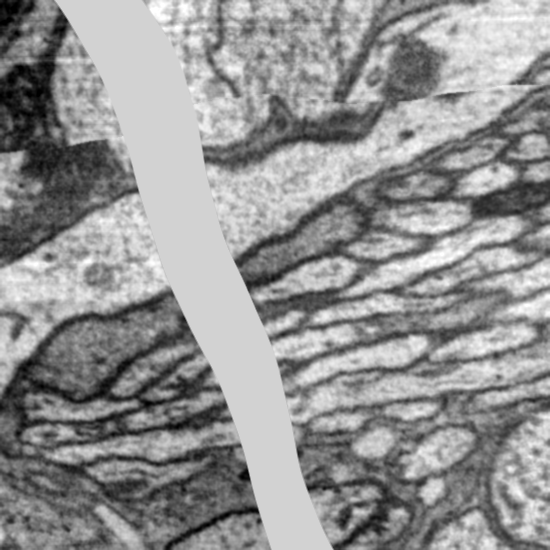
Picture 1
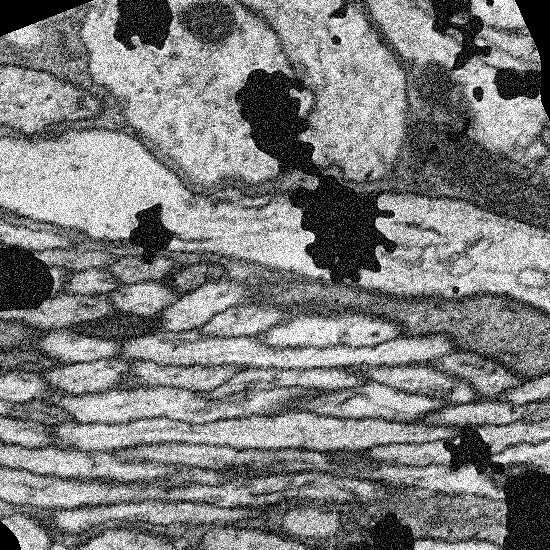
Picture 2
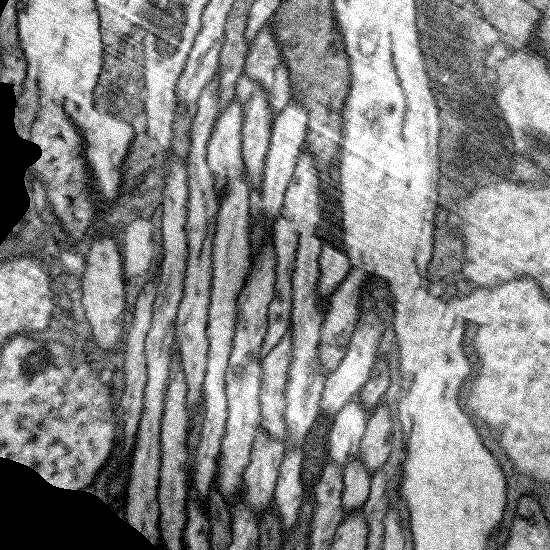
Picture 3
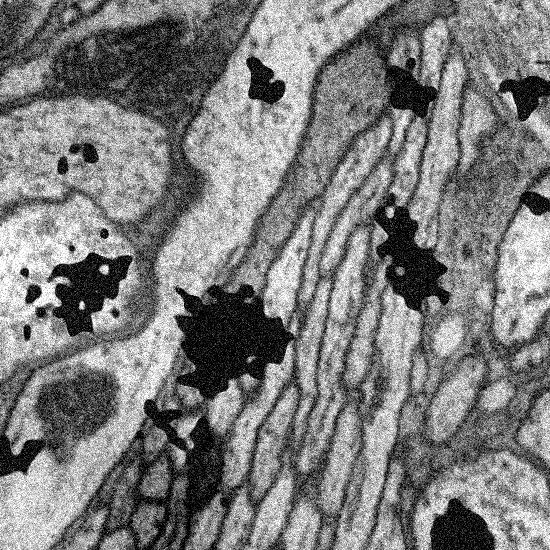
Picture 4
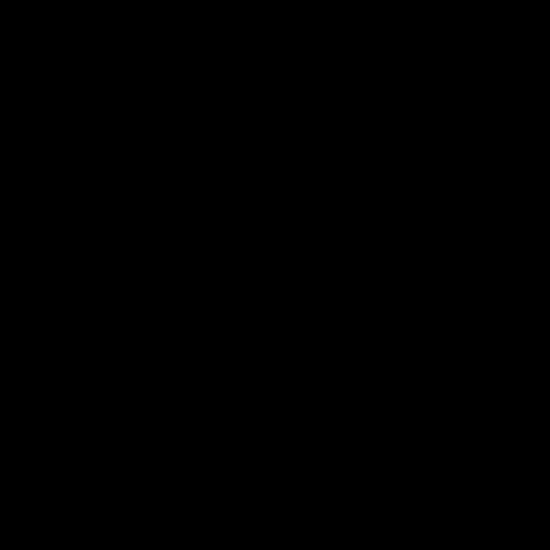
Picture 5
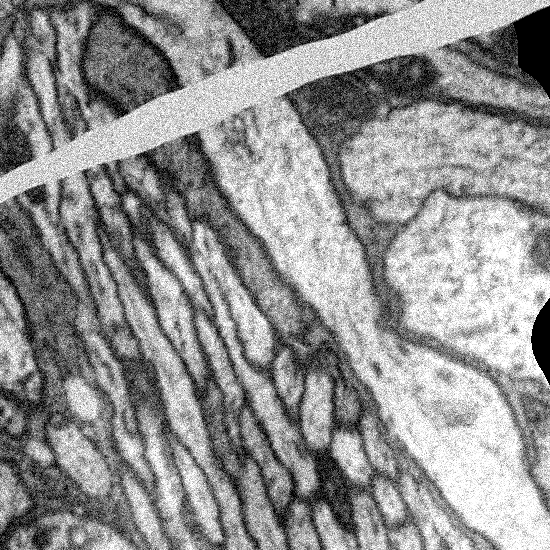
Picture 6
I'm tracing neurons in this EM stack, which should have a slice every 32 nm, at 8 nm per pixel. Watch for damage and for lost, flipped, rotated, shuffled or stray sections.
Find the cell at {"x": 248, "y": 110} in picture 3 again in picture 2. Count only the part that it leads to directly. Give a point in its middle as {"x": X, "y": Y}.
{"x": 422, "y": 378}

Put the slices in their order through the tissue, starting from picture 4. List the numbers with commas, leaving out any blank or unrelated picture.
4, 1, 6, 2, 3

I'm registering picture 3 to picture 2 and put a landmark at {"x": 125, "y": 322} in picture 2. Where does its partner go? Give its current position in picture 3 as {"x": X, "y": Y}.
{"x": 320, "y": 456}

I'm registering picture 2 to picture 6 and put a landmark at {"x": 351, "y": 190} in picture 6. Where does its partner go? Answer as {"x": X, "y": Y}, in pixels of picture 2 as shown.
{"x": 352, "y": 181}

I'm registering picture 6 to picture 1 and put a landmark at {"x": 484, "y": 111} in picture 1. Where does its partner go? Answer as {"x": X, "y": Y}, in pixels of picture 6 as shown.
{"x": 410, "y": 439}

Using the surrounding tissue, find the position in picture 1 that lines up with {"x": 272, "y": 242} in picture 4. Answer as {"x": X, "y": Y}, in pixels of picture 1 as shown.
{"x": 281, "y": 262}

